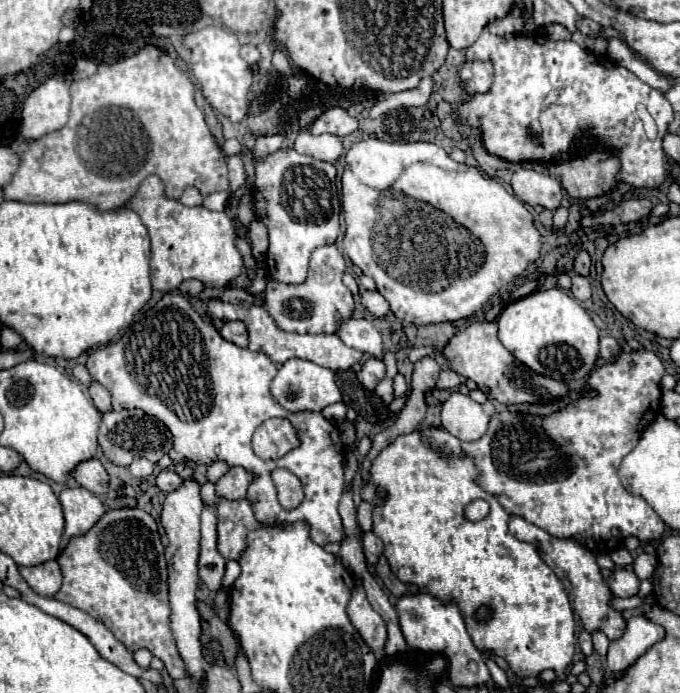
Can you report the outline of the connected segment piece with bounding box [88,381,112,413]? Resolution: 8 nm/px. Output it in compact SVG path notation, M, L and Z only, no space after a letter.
M92 381L88 385L88 391L90 391L90 397L94 399L94 405L104 413L104 411L110 411L110 393L106 391L106 387L102 387L98 381Z

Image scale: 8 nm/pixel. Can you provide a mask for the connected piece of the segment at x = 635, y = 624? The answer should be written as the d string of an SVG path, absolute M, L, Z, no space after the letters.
M632 617L626 621L626 631L620 639L614 639L608 649L608 675L616 677L626 667L630 667L638 655L650 649L664 631L656 623L650 623L646 617Z

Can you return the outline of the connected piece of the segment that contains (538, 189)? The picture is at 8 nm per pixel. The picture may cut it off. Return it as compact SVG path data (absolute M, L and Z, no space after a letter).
M518 169L512 177L512 189L514 195L524 201L530 207L544 207L544 209L558 209L562 201L562 187L560 183L546 175L538 173L534 169Z

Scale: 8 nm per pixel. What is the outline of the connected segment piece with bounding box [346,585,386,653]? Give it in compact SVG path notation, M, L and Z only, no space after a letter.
M360 585L352 589L352 599L350 599L346 611L348 611L348 617L350 617L352 625L358 629L358 633L366 641L366 645L374 653L382 653L384 643L386 643L386 623L370 607L370 603L366 599L366 593Z

